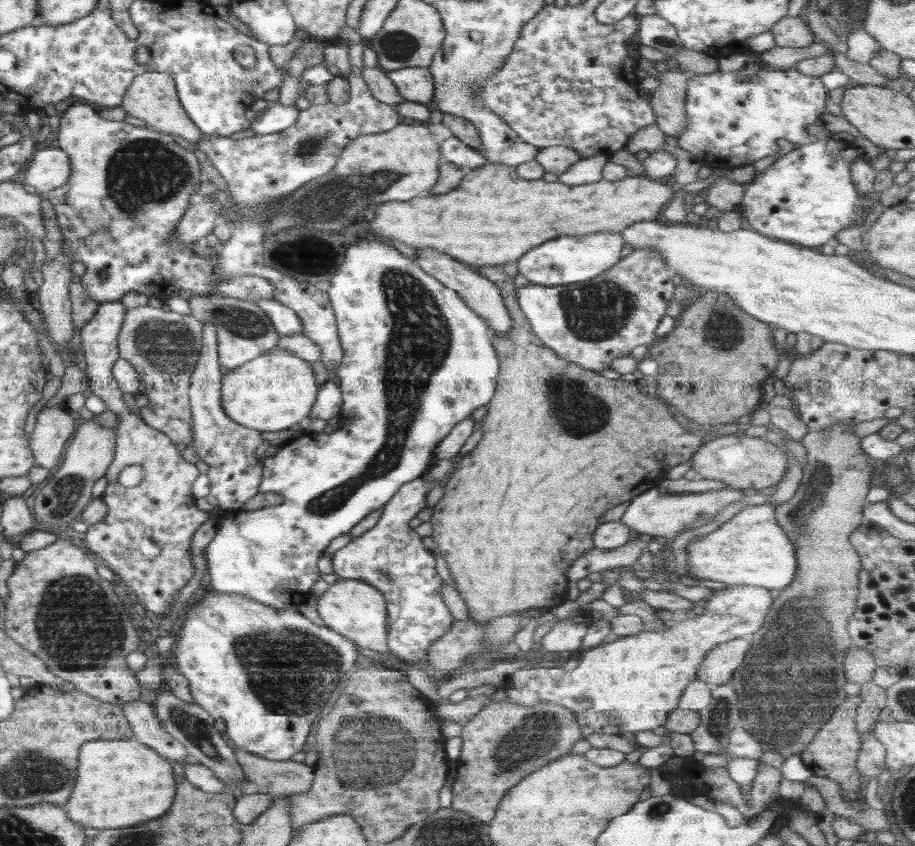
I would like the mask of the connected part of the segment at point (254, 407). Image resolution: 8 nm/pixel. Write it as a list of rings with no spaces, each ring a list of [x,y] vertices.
[[[275,347],[267,354],[231,370],[221,382],[220,397],[224,412],[234,422],[260,432],[295,427],[310,416],[319,391],[310,364],[288,350]]]

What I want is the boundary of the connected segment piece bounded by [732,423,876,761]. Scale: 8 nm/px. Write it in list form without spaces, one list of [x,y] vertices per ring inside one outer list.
[[[832,423],[830,429],[824,429],[823,431],[811,431],[806,433],[800,440],[800,443],[806,448],[807,461],[802,465],[802,480],[798,491],[786,502],[775,505],[776,521],[784,533],[788,535],[788,539],[792,541],[794,550],[796,551],[796,560],[798,568],[796,568],[796,574],[794,574],[794,580],[784,590],[780,591],[780,594],[772,602],[772,608],[770,608],[766,622],[752,635],[750,638],[751,645],[748,649],[747,655],[744,657],[744,664],[741,664],[734,672],[733,689],[737,694],[739,701],[739,712],[741,714],[740,726],[750,733],[758,742],[760,747],[765,751],[777,751],[777,753],[786,761],[791,755],[799,755],[802,753],[807,744],[813,739],[813,736],[819,732],[819,730],[831,719],[832,714],[835,712],[835,708],[840,706],[844,702],[847,694],[843,690],[843,685],[846,683],[844,672],[844,655],[848,651],[848,647],[852,647],[852,640],[848,634],[848,621],[850,620],[854,611],[856,611],[856,597],[860,594],[858,573],[861,569],[861,560],[859,553],[852,546],[850,542],[850,535],[856,530],[864,521],[863,507],[866,506],[866,497],[871,490],[870,482],[872,482],[872,472],[876,468],[876,459],[868,456],[862,447],[860,442],[863,438],[852,433],[852,425],[846,423]]]

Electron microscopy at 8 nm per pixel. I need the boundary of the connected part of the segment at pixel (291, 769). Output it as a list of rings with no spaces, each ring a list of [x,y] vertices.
[[[239,748],[233,754],[245,777],[258,784],[258,793],[274,799],[276,796],[300,794],[312,786],[314,767],[294,760],[270,761]]]

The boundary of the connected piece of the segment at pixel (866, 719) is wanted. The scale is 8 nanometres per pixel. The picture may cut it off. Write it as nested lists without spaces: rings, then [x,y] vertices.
[[[870,680],[862,685],[859,697],[861,704],[855,722],[858,733],[864,735],[871,732],[877,724],[880,711],[885,708],[886,692]]]

